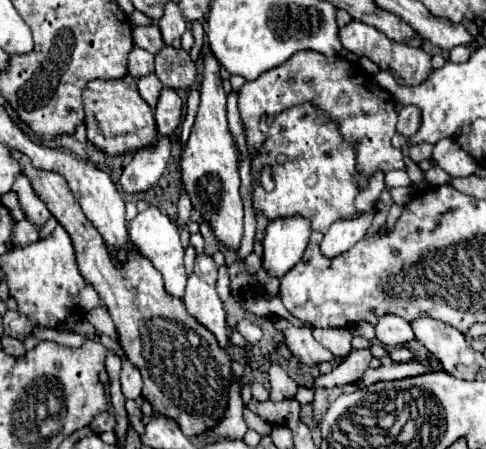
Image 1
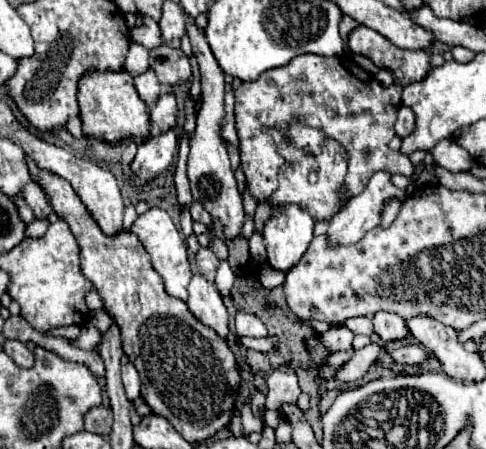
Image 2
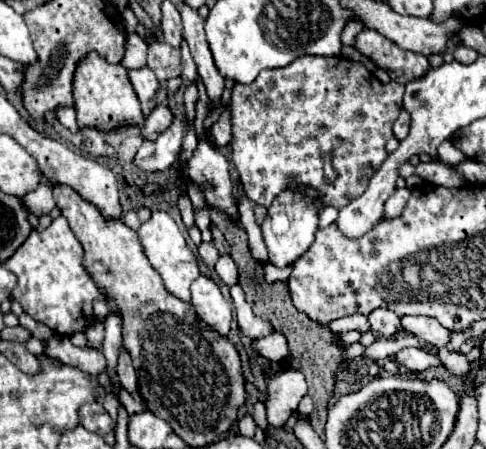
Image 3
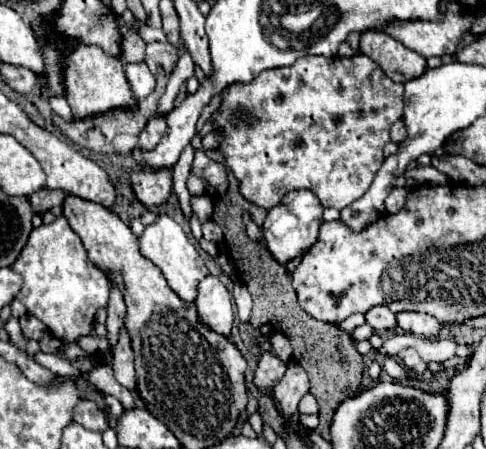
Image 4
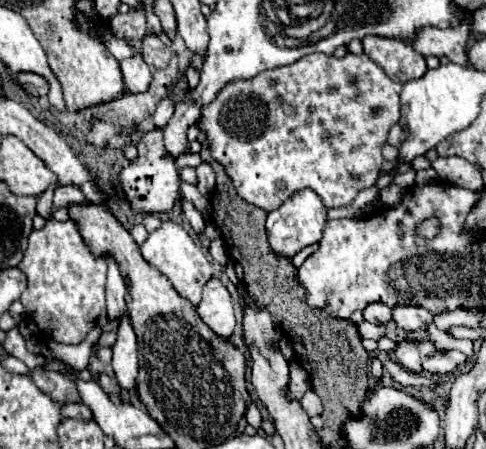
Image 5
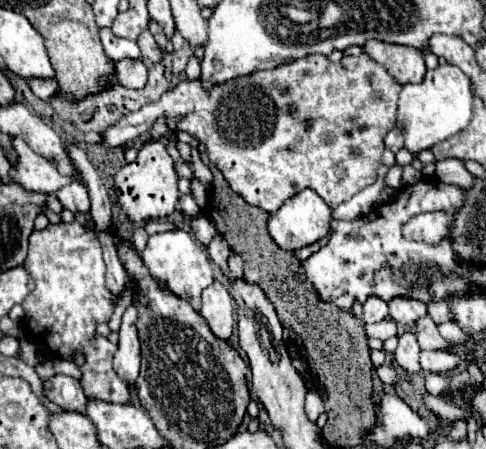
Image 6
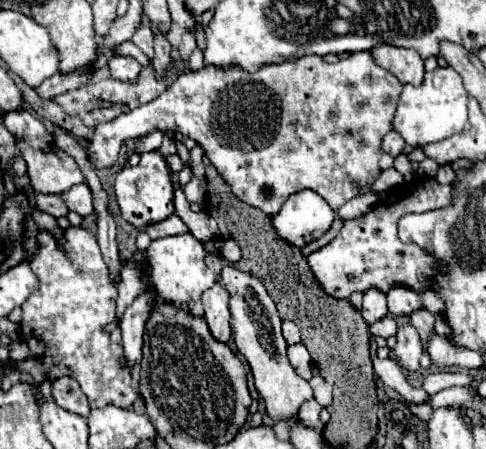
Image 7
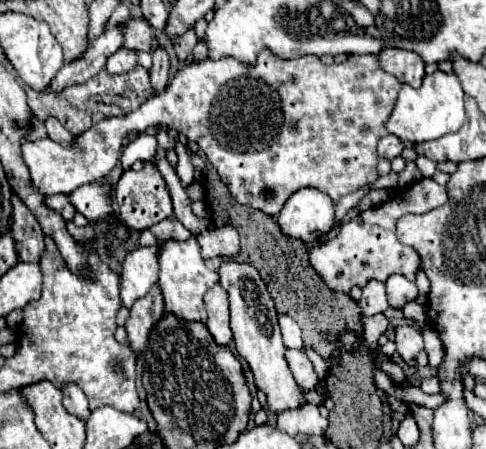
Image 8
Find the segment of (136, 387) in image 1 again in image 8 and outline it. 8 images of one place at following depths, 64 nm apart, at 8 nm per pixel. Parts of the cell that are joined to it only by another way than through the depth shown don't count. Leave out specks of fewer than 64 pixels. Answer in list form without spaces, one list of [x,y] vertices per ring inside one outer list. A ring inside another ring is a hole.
[[[158,284],[150,288],[146,296],[136,300],[136,304],[130,308],[130,316],[126,320],[126,336],[132,352],[140,354],[148,342],[148,334],[152,326],[160,320],[164,312],[164,300]]]

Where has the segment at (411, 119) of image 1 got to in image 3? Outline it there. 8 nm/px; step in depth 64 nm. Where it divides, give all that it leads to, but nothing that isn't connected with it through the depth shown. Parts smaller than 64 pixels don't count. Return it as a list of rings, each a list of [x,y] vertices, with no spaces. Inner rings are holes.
[[[402,110],[400,116],[398,116],[398,120],[394,122],[394,136],[398,140],[404,140],[408,136],[408,130],[410,130],[410,116],[408,116],[406,110]]]

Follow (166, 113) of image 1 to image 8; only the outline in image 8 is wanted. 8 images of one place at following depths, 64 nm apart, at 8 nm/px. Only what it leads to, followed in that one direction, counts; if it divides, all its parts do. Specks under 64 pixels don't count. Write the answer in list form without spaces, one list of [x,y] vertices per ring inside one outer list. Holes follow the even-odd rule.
[[[146,160],[142,170],[124,170],[116,184],[116,202],[118,202],[118,216],[120,220],[132,228],[132,230],[146,230],[166,218],[170,218],[172,212],[172,200],[168,186],[164,182],[164,176],[156,168],[154,160]]]

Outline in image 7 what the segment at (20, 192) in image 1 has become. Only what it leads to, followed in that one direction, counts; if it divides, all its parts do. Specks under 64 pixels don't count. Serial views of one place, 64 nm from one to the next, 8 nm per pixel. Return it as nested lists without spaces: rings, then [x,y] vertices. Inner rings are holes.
[[[76,184],[72,186],[68,192],[62,192],[60,194],[62,200],[66,202],[66,206],[80,214],[80,216],[90,216],[94,214],[94,206],[92,206],[92,194],[90,194],[90,188],[86,184]]]

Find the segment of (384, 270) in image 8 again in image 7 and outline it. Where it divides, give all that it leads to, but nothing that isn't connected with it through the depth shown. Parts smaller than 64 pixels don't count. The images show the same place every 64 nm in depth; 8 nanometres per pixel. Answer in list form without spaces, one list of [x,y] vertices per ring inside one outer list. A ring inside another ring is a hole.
[[[420,178],[416,184],[406,184],[406,188],[402,186],[394,190],[364,216],[344,222],[342,230],[330,244],[308,256],[308,266],[324,292],[338,300],[348,300],[352,292],[364,294],[368,288],[376,288],[386,294],[392,284],[404,284],[414,292],[422,292],[426,286],[436,290],[440,260],[416,244],[404,244],[398,238],[398,220],[412,212],[428,212],[446,208],[448,204],[452,204],[452,188],[438,184],[434,178]]]

